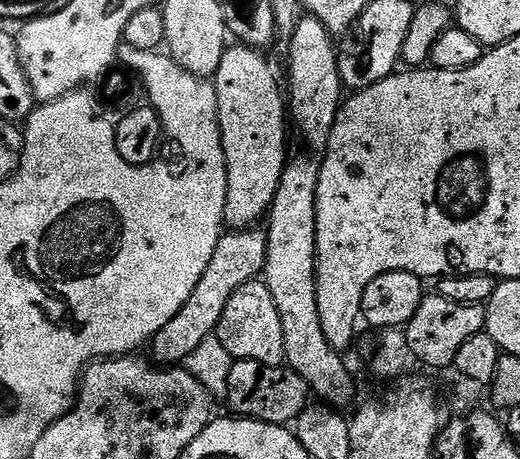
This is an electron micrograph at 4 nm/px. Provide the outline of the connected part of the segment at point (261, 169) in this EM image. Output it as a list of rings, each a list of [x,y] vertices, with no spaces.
[[[229,46],[219,57],[216,68],[216,101],[218,102],[218,122],[220,137],[224,147],[224,157],[228,162],[228,189],[226,190],[225,221],[232,226],[246,226],[256,222],[256,218],[267,213],[278,190],[278,182],[284,173],[284,165],[289,159],[288,132],[284,129],[286,120],[286,96],[282,84],[276,81],[276,72],[268,65],[263,51],[252,46],[235,48]]]

